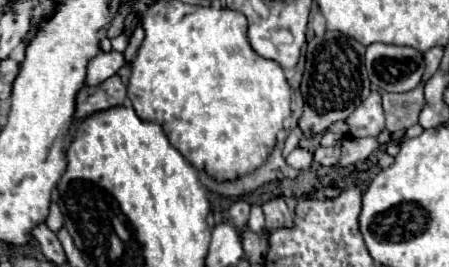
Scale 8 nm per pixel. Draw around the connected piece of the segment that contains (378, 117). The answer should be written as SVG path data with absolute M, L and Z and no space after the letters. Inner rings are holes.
M371 92L357 110L347 118L351 136L377 136L385 126L385 115L379 92Z

